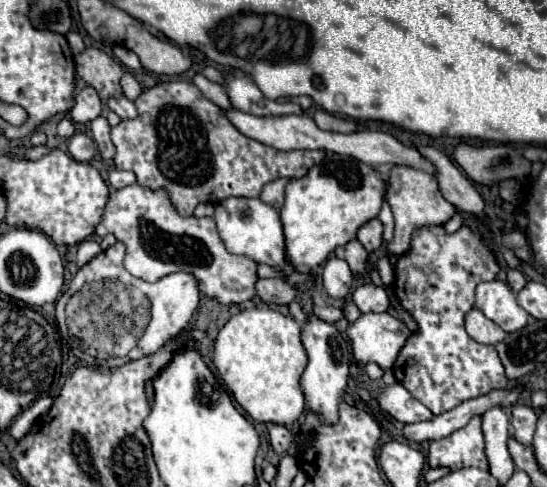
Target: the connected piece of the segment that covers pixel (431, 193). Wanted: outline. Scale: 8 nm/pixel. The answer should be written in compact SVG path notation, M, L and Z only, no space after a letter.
M395 166L391 170L389 186L385 190L385 200L389 202L395 216L395 234L393 234L393 240L387 244L387 252L393 256L401 256L409 250L411 234L415 228L429 226L429 224L433 226L445 224L457 212L453 204L449 204L437 190L437 182L433 180L433 176L411 166Z

